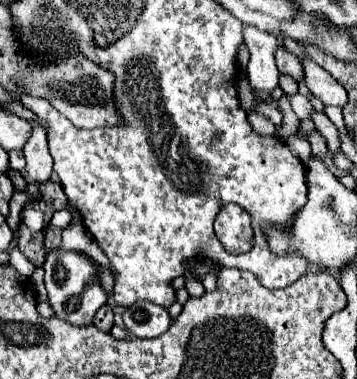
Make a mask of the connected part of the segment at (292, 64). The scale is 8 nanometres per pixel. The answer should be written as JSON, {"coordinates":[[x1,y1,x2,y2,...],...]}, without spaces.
{"coordinates":[[283,46,277,48,277,52,275,52,275,62,277,62,277,68,279,68,281,74,287,74,287,76,295,78,297,82,303,78,303,66,301,66,299,58,293,56,293,54,289,54]]}

